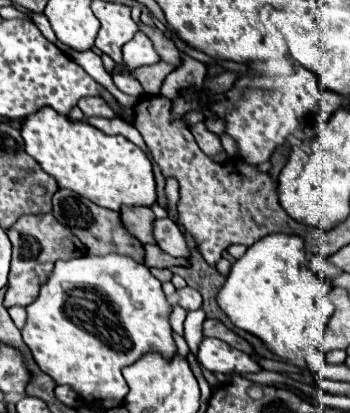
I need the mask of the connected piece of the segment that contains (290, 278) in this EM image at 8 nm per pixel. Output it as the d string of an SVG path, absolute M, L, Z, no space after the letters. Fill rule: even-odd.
M288 234L264 236L248 246L218 292L218 304L234 326L262 338L282 358L294 358L304 348L316 346L334 312L330 284L310 268L310 252L304 252L304 238Z

